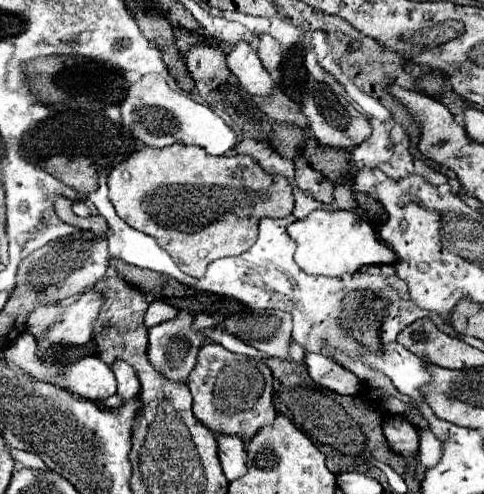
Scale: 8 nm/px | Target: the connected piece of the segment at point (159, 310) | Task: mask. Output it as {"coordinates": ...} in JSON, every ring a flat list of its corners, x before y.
{"coordinates":[[153,300,145,312,145,326,151,328,151,326,157,326,159,322,165,322,165,320,171,320,177,316,177,308,163,302,163,300]]}

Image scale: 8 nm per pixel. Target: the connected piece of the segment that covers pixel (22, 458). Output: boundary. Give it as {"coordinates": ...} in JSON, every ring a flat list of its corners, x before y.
{"coordinates":[[11,450,11,456,13,460,21,462,25,468,33,468,33,470,45,470,45,462,37,456,37,454,31,454,31,452,19,452,19,450]]}

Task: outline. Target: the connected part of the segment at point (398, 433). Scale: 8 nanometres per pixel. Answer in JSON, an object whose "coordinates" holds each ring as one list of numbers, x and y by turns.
{"coordinates":[[393,416,391,420,387,420,383,424,383,432,389,440,389,446,407,458,419,448,419,434,415,426,401,416]]}

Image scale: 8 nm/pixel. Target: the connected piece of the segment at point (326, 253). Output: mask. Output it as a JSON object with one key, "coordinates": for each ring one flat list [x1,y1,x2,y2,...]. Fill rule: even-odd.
{"coordinates":[[313,210,307,218,293,222,287,232,297,242,295,262,307,274,341,276,343,272,357,272,361,266,395,262,393,250,377,238,375,228,349,210]]}

